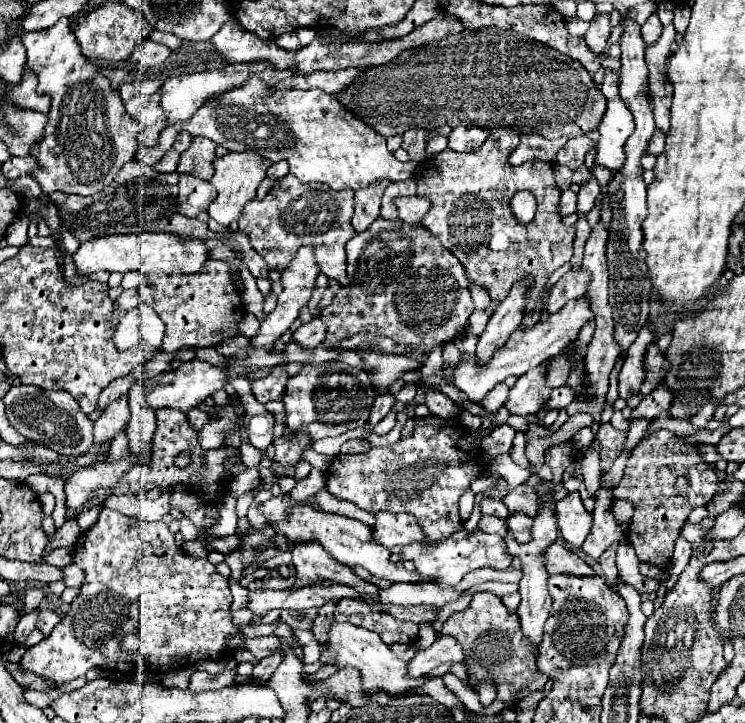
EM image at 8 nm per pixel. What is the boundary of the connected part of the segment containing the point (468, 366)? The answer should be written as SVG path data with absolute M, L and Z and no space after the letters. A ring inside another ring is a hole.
M578 298L578 300L570 300L558 314L550 314L550 318L546 322L538 322L532 328L518 328L516 332L512 332L510 340L498 348L498 352L494 354L494 358L486 364L480 366L476 356L462 356L452 380L454 386L460 388L462 392L466 392L466 396L474 402L482 402L482 398L500 382L504 382L508 376L522 376L526 374L530 368L542 364L544 360L548 360L550 356L560 354L570 340L574 340L580 332L580 328L592 320L594 314L588 308L588 300L586 298Z

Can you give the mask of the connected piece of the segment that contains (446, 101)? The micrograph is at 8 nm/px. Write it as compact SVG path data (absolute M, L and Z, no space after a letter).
M484 28L484 30L464 30L460 34L454 34L454 36L448 36L446 40L440 40L440 42L434 42L434 44L428 44L428 46L420 46L420 48L410 48L410 50L404 50L400 56L396 56L392 62L388 62L386 66L372 66L372 68L366 68L350 86L346 86L342 92L334 94L338 98L338 102L346 104L346 108L358 118L362 120L364 124L368 124L370 128L374 128L376 132L380 132L384 138L390 138L390 136L402 136L406 130L410 128L438 128L438 126L452 126L456 128L458 124L464 124L464 126L480 126L480 128L486 128L486 130L496 130L496 128L508 128L508 130L516 130L518 134L538 134L542 138L574 138L574 136L584 136L588 134L590 130L596 130L604 112L606 112L606 98L604 94L600 92L598 86L594 86L594 80L592 76L586 72L586 68L582 68L580 62L576 60L570 60L568 56L556 52L556 50L550 50L546 44L538 44L534 40L528 40L524 36L518 36L518 32L514 30L500 30L500 28Z

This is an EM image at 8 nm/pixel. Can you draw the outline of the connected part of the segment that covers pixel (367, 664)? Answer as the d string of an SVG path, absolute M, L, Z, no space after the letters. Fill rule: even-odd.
M332 622L328 632L328 642L320 650L320 662L322 664L334 664L338 668L356 668L362 678L366 680L364 686L368 688L380 688L388 694L404 694L410 688L420 686L426 678L406 678L406 662L398 660L394 652L380 640L376 632L370 632L366 628L346 624L346 622Z

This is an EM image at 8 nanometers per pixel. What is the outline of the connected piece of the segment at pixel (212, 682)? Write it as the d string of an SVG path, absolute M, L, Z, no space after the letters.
M236 668L225 670L222 674L208 674L208 672L196 670L190 676L190 686L188 688L195 693L218 690L218 688L233 685L236 675Z

